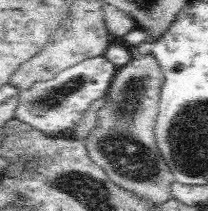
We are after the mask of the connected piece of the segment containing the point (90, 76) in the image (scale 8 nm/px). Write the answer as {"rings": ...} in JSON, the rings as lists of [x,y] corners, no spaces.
{"rings":[[[104,56],[88,58],[48,80],[36,82],[32,88],[19,92],[16,118],[52,137],[69,137],[71,128],[81,114],[98,99],[104,99],[118,67]]]}

